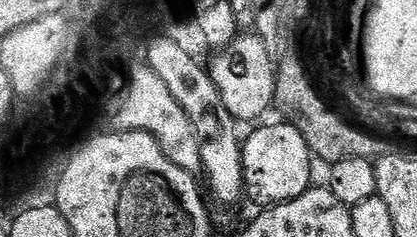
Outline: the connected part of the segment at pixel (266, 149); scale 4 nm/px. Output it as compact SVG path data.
M289 121L274 123L271 127L255 126L250 136L245 136L242 143L242 164L244 165L244 185L246 186L245 198L255 203L255 208L265 209L274 207L277 203L287 203L304 192L309 191L312 186L310 180L310 159L312 152L306 143L306 138L300 133L300 129Z

